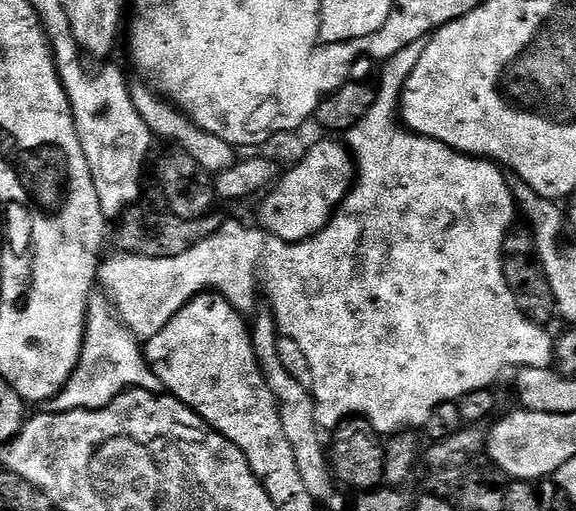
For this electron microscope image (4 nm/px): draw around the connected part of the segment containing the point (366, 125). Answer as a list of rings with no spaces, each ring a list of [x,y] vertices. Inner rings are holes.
[[[413,42],[408,44],[400,52],[385,59],[382,70],[382,79],[376,82],[376,93],[372,108],[368,108],[366,115],[362,117],[351,130],[345,131],[344,142],[348,147],[356,167],[356,177],[350,187],[346,198],[336,210],[334,210],[326,226],[310,238],[302,242],[285,242],[274,234],[267,234],[261,228],[249,230],[242,222],[223,221],[215,234],[208,236],[203,242],[196,244],[183,255],[171,258],[149,258],[148,256],[118,252],[115,258],[103,257],[98,263],[97,285],[102,286],[101,293],[108,299],[111,307],[116,311],[122,325],[129,328],[130,333],[139,340],[145,340],[156,336],[160,328],[180,312],[186,303],[195,295],[203,292],[213,292],[222,298],[228,299],[240,312],[247,312],[254,306],[254,270],[262,277],[262,286],[266,289],[266,298],[270,301],[269,313],[274,316],[274,325],[280,331],[281,336],[291,338],[300,346],[304,357],[308,360],[308,367],[312,372],[312,393],[314,407],[316,408],[316,420],[323,431],[333,431],[334,427],[346,421],[351,416],[366,419],[375,434],[379,436],[393,436],[407,428],[425,427],[428,416],[440,404],[445,402],[457,402],[468,392],[485,390],[493,387],[494,381],[505,370],[513,371],[515,368],[527,366],[528,368],[551,369],[554,362],[555,335],[546,331],[545,325],[524,316],[522,309],[516,304],[508,284],[504,280],[502,271],[502,245],[504,236],[515,225],[516,205],[511,183],[506,183],[507,175],[503,167],[497,162],[483,160],[473,156],[462,154],[459,150],[448,148],[431,138],[425,138],[419,134],[412,134],[400,121],[400,99],[402,89],[412,76],[412,68],[422,55],[423,43]]]

